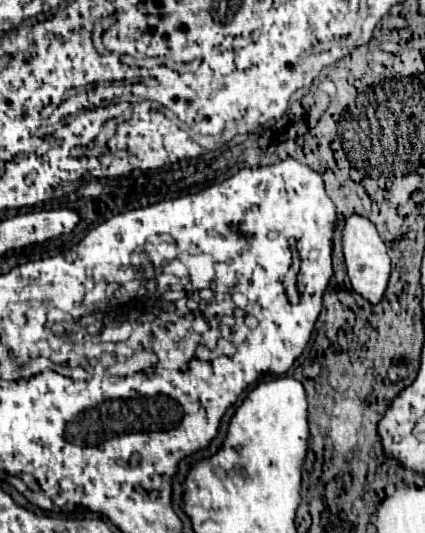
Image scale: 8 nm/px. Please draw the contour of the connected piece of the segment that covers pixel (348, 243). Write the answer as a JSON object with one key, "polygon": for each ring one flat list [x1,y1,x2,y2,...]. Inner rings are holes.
{"polygon":[[351,215,345,221,343,227,343,253,345,253,345,263,347,263,347,273,351,279,353,289,367,299,371,305,377,305,383,299,383,293,387,289,389,273,391,273,391,261,387,255,387,247,381,241,375,225,361,217,361,215]]}

